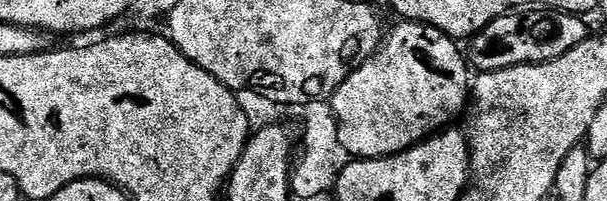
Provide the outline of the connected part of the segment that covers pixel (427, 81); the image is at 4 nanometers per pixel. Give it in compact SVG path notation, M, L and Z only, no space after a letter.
M403 21L395 32L386 36L385 42L375 52L373 58L365 61L330 98L339 130L340 145L356 160L387 159L402 151L415 147L424 139L444 130L469 103L469 88L472 76L467 76L469 63L459 52L460 44L449 38L443 31L429 27L425 23Z

